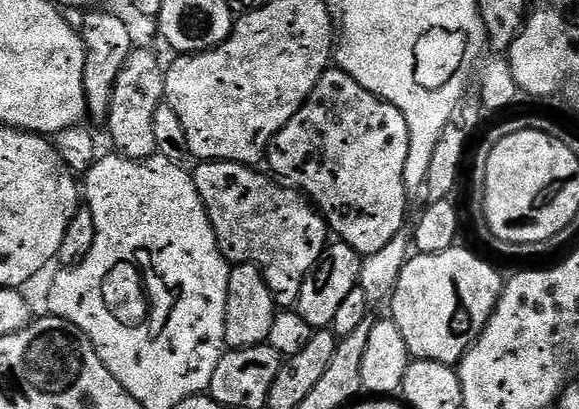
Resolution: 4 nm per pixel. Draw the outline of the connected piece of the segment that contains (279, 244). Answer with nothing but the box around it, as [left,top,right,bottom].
[192,162,326,308]

